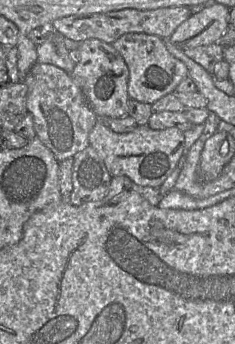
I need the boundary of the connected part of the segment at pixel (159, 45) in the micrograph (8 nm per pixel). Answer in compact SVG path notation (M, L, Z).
M126 33L112 43L123 57L128 71L128 97L139 102L152 104L173 92L177 85L188 76L186 65L175 58L167 49L165 40L146 33Z

